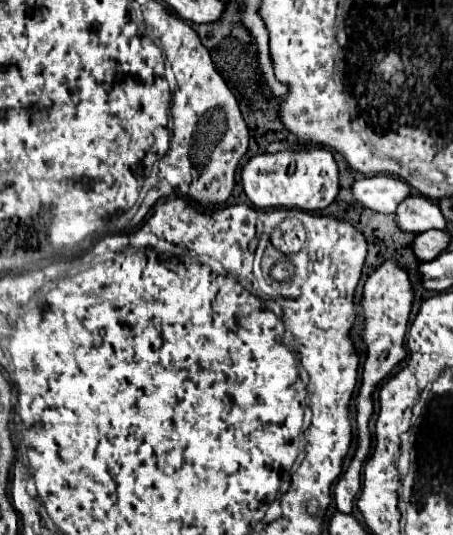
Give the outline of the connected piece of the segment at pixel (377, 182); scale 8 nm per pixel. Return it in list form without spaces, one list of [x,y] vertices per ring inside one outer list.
[[[373,175],[353,183],[353,197],[377,213],[395,213],[397,205],[409,195],[409,185],[391,175]]]

